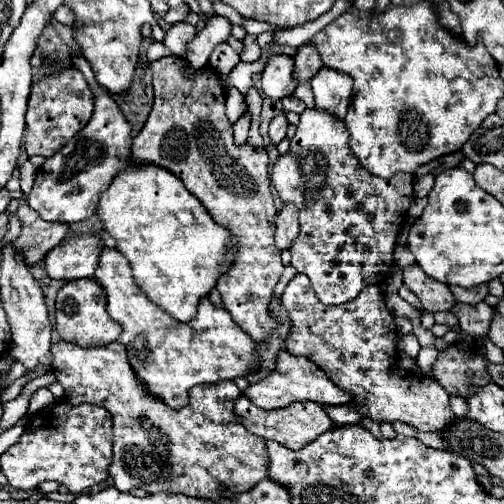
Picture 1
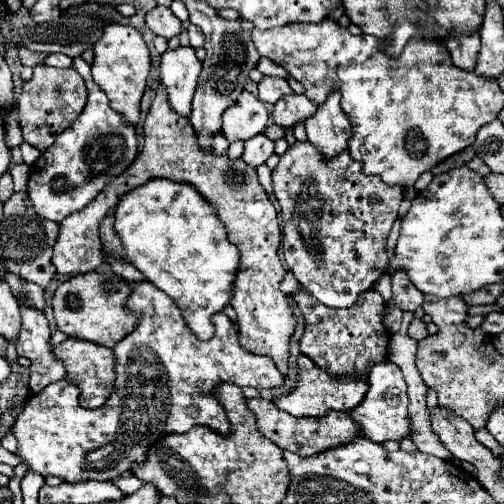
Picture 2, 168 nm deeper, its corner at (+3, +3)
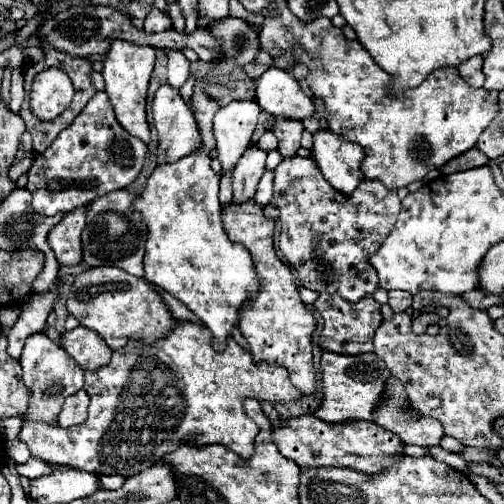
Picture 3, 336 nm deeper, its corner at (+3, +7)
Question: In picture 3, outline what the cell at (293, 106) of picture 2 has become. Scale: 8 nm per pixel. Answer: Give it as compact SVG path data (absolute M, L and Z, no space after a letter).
M277 119L277 129L273 129L273 135L279 139L277 149L279 149L283 159L297 155L301 133L303 133L301 121L281 121L281 119Z

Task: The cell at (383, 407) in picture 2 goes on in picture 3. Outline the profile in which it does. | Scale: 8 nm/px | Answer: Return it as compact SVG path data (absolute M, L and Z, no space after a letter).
M389 377L389 401L377 409L377 423L397 433L407 445L439 447L443 439L443 425L431 417L415 417L405 405L407 393L395 377Z

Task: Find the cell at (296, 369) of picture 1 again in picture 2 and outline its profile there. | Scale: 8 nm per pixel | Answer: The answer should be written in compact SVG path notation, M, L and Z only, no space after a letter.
M305 355L297 357L297 373L299 373L299 379L297 379L295 387L289 393L279 395L273 401L275 407L279 407L279 409L283 409L283 411L287 411L287 413L291 413L295 417L321 417L321 415L325 415L331 409L335 409L335 411L351 411L365 397L367 387L369 387L367 385L367 377L357 377L357 379L331 377L323 369L319 369Z

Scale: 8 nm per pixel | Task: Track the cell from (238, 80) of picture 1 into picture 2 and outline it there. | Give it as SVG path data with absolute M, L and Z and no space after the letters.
M243 91L233 105L223 113L223 133L229 141L251 139L257 133L263 133L267 127L269 113L255 95Z

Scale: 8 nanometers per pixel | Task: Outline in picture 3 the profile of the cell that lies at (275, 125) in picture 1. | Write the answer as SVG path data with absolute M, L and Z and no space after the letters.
M251 147L243 153L237 169L233 171L233 203L245 203L253 199L257 183L265 171L265 151Z

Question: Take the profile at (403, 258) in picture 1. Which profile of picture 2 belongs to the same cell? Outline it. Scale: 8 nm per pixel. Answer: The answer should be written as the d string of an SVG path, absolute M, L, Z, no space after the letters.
M397 269L397 271L391 275L391 279L393 279L393 299L395 299L395 305L397 305L399 309L403 309L403 311L405 311L405 309L415 311L415 309L419 309L419 307L423 305L425 293L419 291L419 289L411 283L411 279L409 279L409 275L407 275L405 269Z

